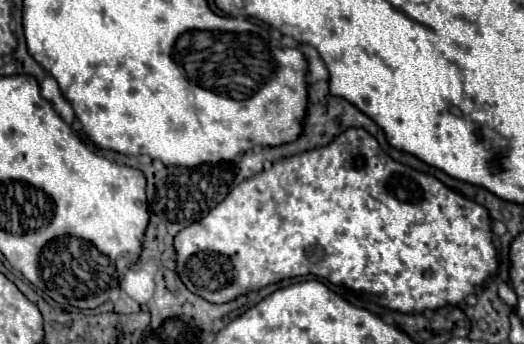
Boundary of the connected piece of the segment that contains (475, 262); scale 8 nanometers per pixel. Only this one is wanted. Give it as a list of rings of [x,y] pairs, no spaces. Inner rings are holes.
[[[350,128],[342,132],[338,138],[334,138],[330,144],[290,156],[282,162],[274,162],[270,170],[264,170],[260,174],[254,174],[246,178],[244,182],[236,184],[228,196],[212,208],[202,220],[198,220],[198,228],[194,224],[186,226],[174,236],[174,250],[176,250],[176,270],[180,280],[186,284],[186,288],[200,298],[214,302],[214,304],[224,304],[230,302],[248,290],[260,290],[268,284],[280,282],[284,278],[296,278],[296,276],[318,276],[324,278],[336,286],[346,286],[356,292],[364,294],[378,294],[386,302],[382,306],[396,310],[396,312],[422,312],[422,310],[438,310],[442,306],[456,306],[462,304],[468,294],[474,294],[474,286],[482,286],[484,280],[490,274],[496,274],[498,268],[498,258],[496,258],[496,248],[492,244],[492,232],[490,232],[490,216],[488,210],[474,200],[450,190],[448,186],[428,174],[422,174],[410,166],[404,166],[396,160],[392,160],[376,142],[374,136],[370,136],[364,128]]]

